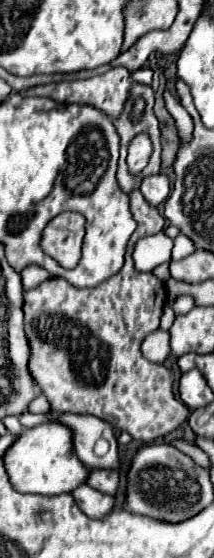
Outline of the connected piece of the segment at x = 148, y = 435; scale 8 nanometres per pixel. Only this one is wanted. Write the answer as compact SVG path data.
M139 191L131 193L131 213L137 221L137 229L133 231L127 243L125 265L117 271L111 279L99 283L91 289L77 289L69 281L61 277L53 277L51 281L41 283L39 287L25 293L25 333L31 343L31 361L29 369L31 375L41 389L41 393L49 399L51 409L61 413L81 413L81 415L95 415L121 431L127 431L133 439L143 443L153 443L159 437L179 429L187 417L189 407L183 405L181 399L173 393L173 375L167 367L147 361L139 347L145 335L159 327L159 317L165 305L165 289L163 283L151 273L139 273L133 267L133 247L141 237L155 235L163 231L165 219L159 215L155 207L151 207Z

